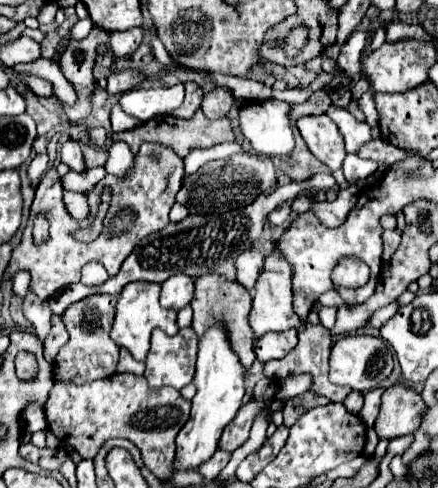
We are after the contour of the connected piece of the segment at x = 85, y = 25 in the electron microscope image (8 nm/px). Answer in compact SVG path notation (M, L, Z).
M89 16L85 19L79 20L71 30L70 39L81 40L85 38L89 34L92 27L93 23Z

